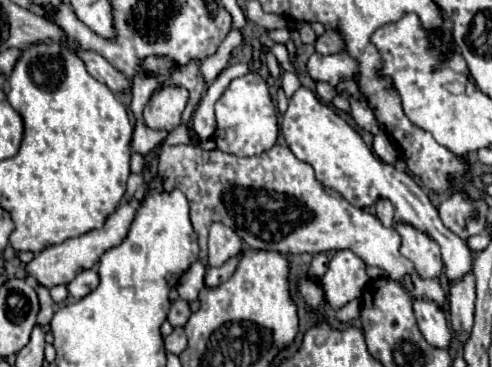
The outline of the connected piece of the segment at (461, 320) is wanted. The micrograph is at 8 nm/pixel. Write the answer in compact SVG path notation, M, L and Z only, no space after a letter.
M472 272L464 274L460 280L450 282L450 326L462 342L468 340L472 330L474 302L476 302L476 278Z

